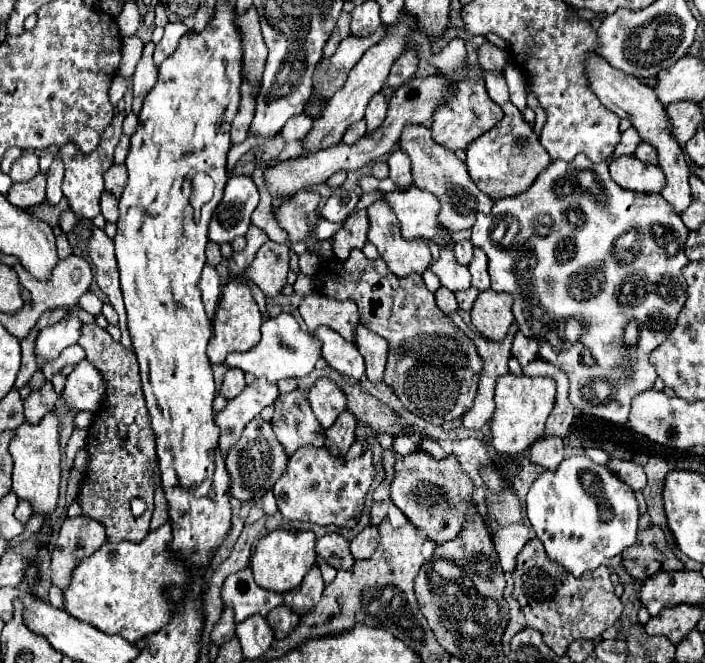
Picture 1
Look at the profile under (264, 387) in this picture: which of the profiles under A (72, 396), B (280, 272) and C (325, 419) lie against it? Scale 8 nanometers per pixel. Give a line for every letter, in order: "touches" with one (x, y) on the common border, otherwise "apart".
A: apart
B: apart
C: apart

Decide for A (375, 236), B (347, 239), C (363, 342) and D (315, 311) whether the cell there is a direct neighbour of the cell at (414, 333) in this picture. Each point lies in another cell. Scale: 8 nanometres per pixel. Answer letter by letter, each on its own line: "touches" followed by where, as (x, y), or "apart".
A: touches (395, 274)
B: touches (348, 256)
C: touches (387, 346)
D: touches (342, 299)

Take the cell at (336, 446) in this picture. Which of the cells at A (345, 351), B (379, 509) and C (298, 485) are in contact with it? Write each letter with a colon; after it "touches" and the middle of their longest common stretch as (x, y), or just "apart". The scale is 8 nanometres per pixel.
A: apart
B: apart
C: touches (339, 456)

